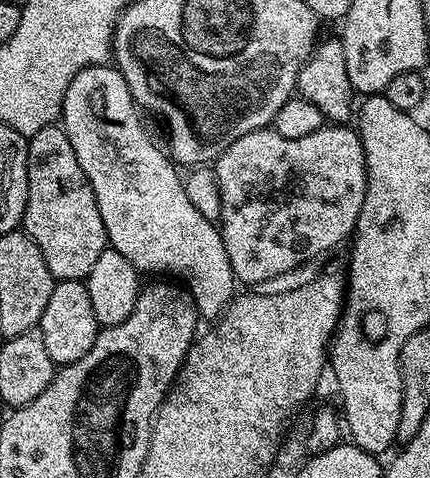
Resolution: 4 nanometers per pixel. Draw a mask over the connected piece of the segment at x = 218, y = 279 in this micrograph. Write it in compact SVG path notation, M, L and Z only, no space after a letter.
M102 65L75 73L63 97L60 122L71 141L71 149L75 149L75 157L95 193L108 246L127 257L127 261L131 261L138 273L145 274L146 271L147 274L153 275L149 277L168 277L183 285L195 301L198 316L202 320L216 321L225 314L225 310L235 298L231 261L221 240L218 224L191 205L182 176L177 176L178 168L174 160L162 148L161 152L153 144L153 139L145 132L140 117L142 118L131 89L120 71L116 66Z

